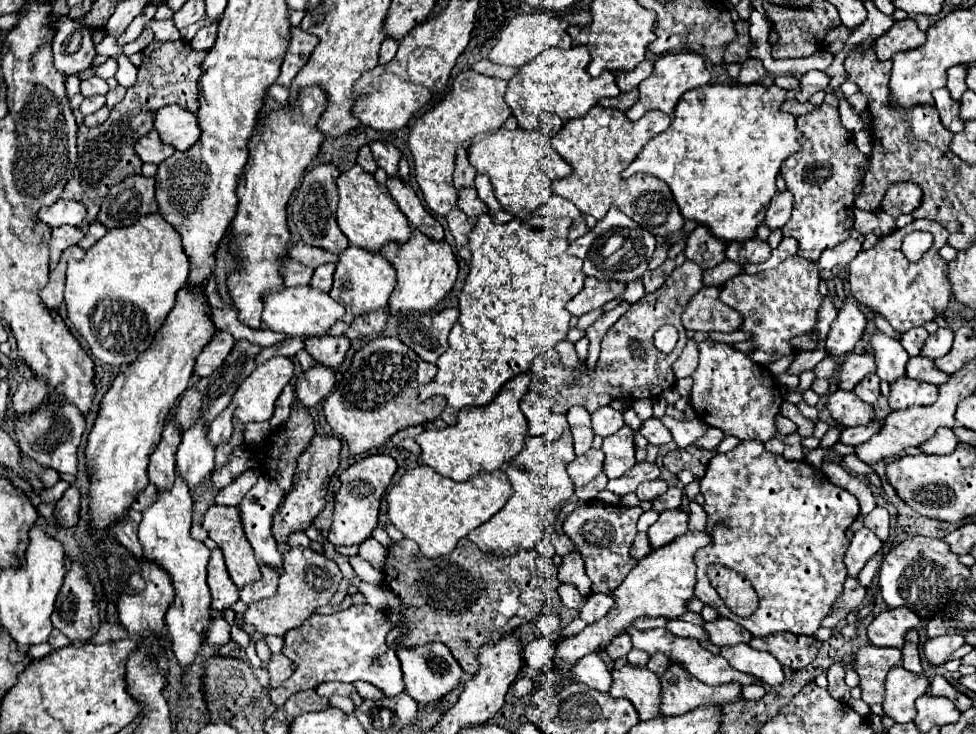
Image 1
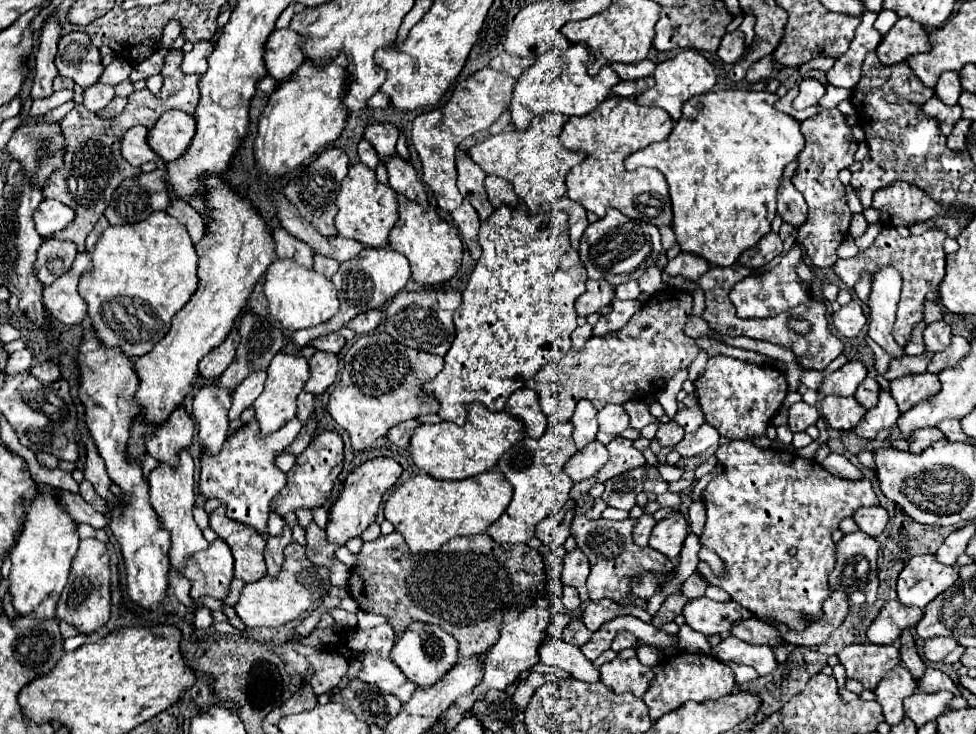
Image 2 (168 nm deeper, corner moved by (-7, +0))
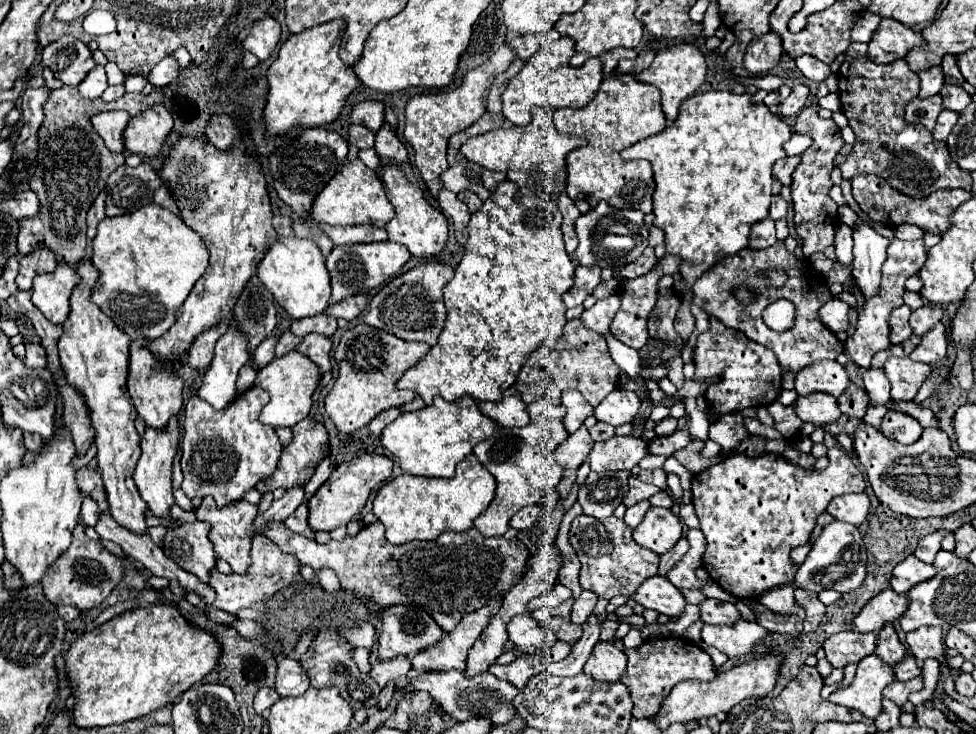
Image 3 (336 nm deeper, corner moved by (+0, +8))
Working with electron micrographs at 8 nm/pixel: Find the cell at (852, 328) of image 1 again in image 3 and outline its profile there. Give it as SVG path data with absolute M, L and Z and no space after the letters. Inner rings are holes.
M840 298L828 300L820 310L818 310L818 320L830 330L830 332L840 332L848 328L848 304Z

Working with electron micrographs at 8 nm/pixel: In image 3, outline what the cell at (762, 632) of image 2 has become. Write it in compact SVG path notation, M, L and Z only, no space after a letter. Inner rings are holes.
M704 600L698 604L700 608L700 620L704 624L734 624L740 618L740 612L734 604L722 602L722 600Z

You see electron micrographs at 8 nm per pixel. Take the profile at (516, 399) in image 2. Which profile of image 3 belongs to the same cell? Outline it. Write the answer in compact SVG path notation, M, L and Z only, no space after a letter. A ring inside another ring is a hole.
M514 388L504 390L504 396L500 402L476 402L480 412L484 416L488 416L490 420L494 420L498 426L524 426L528 424L528 410L526 404L520 400L520 396L516 396Z

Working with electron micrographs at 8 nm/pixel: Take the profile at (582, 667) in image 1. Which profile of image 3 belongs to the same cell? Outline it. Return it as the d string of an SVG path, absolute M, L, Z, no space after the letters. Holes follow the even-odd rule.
M518 614L518 616L514 616L508 622L506 630L508 630L508 638L522 652L528 652L528 654L536 654L544 646L556 642L556 638L548 630L540 628L540 624L530 614Z

